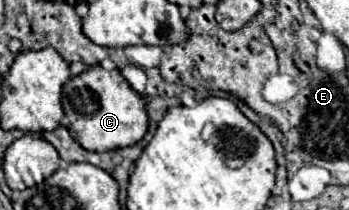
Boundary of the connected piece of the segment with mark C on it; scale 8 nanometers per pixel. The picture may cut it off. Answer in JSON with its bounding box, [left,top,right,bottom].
[62,66,148,152]

